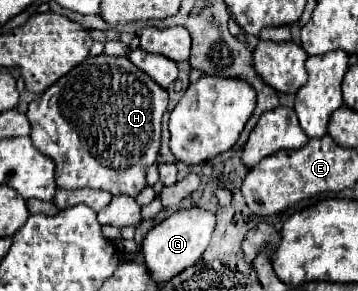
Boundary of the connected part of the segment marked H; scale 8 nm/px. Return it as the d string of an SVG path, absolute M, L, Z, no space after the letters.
M89 56L85 58L85 62L81 62L77 68L73 68L69 74L65 74L59 82L55 82L51 88L47 88L37 100L33 100L29 104L27 110L27 118L31 122L31 140L35 144L37 150L41 150L43 154L51 156L57 164L55 176L57 176L57 186L59 188L97 188L97 190L107 190L111 194L125 194L125 196L137 196L145 186L145 170L155 164L157 154L159 154L159 144L161 144L161 118L167 110L167 90L163 90L157 82L153 82L143 70L139 70L135 64L131 64L127 58L115 58L115 56Z

